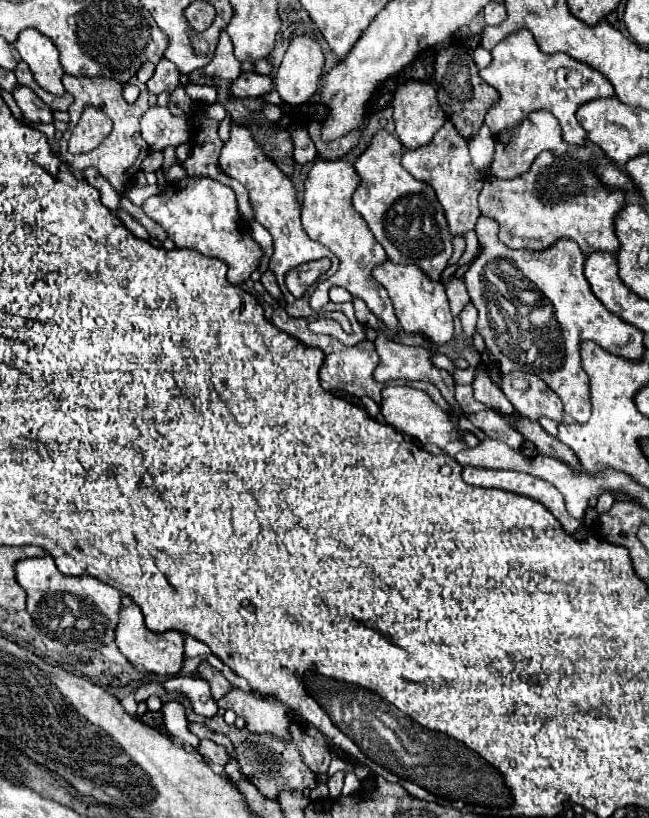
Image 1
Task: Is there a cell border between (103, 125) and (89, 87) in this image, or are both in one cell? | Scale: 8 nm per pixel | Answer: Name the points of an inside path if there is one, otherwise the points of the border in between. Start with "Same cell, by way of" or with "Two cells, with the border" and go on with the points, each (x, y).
Two cells, with the border (92, 151), (100, 146), (106, 139), (106, 136), (112, 132), (112, 120), (100, 109), (88, 106), (75, 128)

